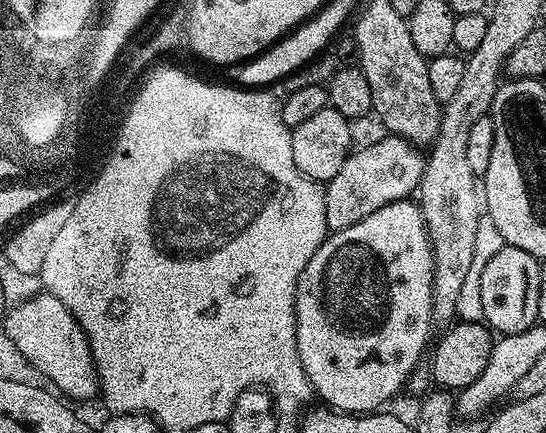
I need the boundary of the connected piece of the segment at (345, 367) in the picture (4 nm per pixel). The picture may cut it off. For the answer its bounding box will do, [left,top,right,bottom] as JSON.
[295,200,433,416]

